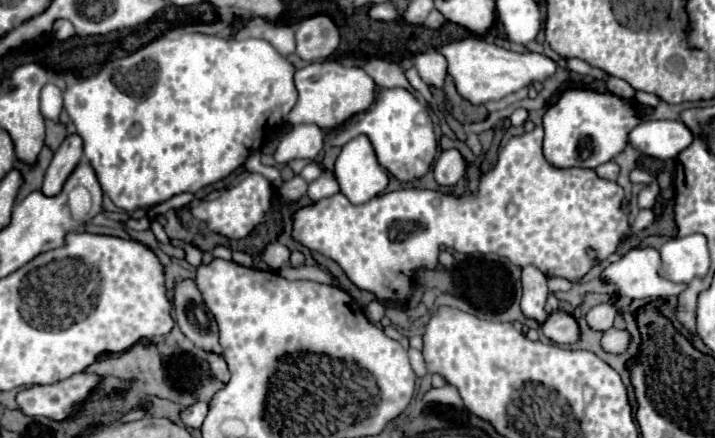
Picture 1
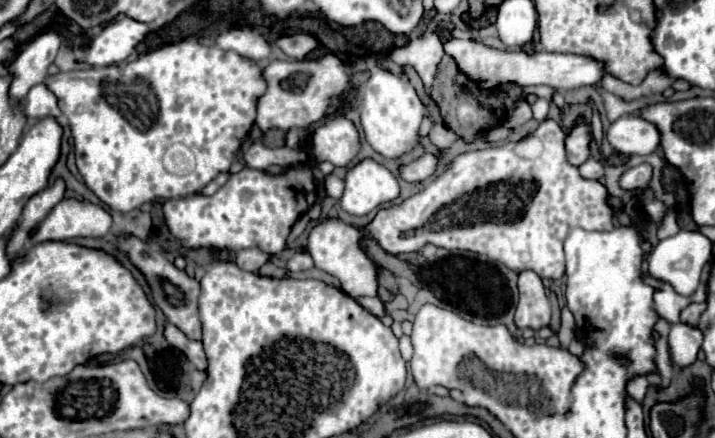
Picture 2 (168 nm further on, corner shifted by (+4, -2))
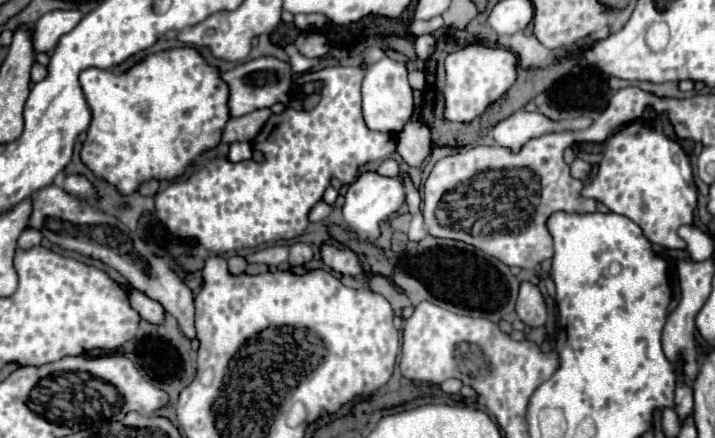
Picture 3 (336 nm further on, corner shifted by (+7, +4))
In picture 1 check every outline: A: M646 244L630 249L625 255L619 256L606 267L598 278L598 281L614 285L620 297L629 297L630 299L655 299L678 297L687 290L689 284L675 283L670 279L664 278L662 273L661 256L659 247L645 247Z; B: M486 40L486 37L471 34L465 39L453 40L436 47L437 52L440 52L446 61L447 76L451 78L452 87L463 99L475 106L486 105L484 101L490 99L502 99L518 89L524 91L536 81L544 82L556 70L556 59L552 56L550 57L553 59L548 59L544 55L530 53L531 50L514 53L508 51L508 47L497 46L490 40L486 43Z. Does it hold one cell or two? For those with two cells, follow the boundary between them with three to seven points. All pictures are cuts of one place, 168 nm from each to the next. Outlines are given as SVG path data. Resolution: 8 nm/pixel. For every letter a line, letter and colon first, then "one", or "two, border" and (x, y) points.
A: one
B: one

